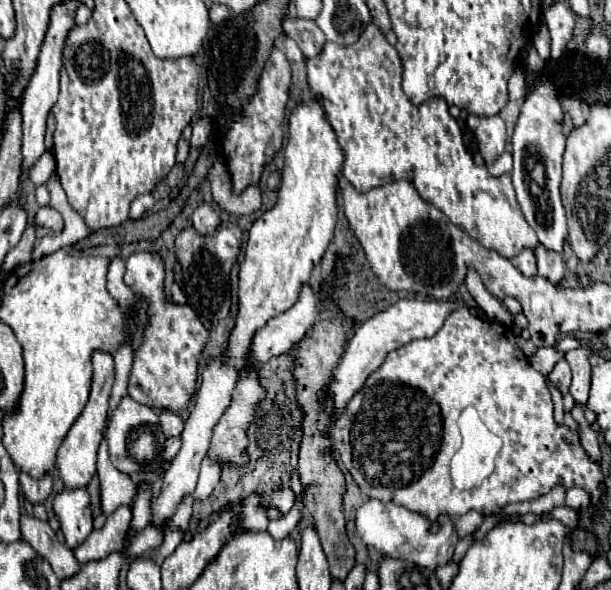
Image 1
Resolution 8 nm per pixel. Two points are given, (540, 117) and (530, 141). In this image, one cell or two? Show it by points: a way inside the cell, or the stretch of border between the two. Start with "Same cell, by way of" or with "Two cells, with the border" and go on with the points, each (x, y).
Same cell, by way of (531, 125)

